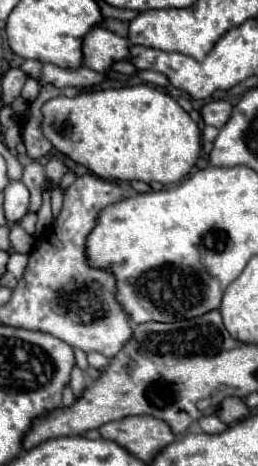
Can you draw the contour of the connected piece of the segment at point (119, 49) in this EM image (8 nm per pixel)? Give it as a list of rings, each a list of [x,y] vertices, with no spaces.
[[[92,28],[92,32],[84,38],[84,66],[104,74],[120,60],[130,60],[128,40],[106,28]]]

